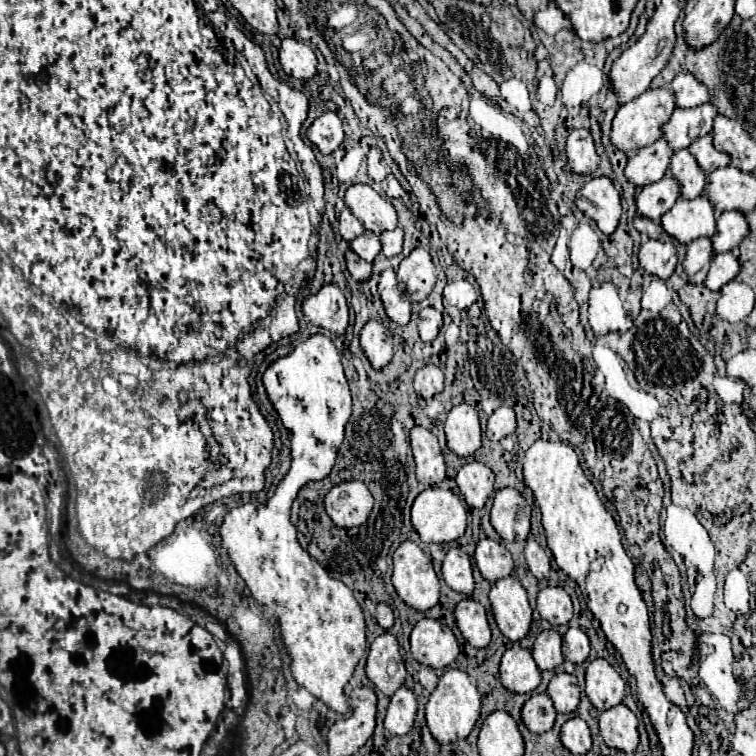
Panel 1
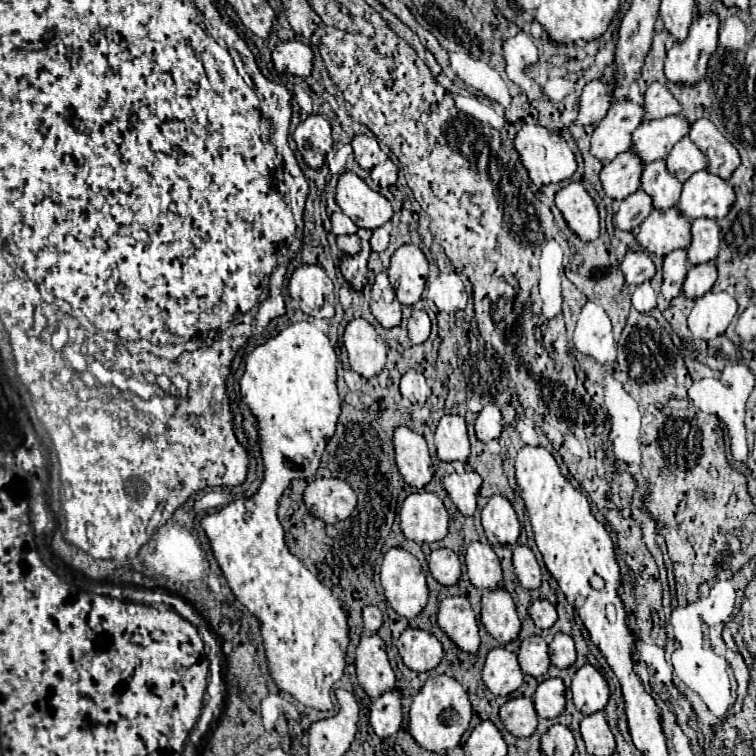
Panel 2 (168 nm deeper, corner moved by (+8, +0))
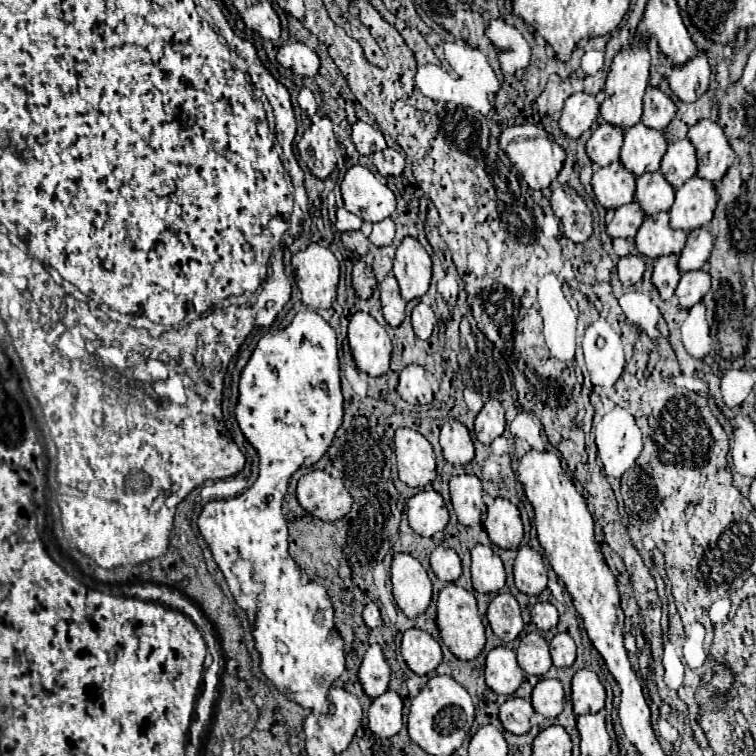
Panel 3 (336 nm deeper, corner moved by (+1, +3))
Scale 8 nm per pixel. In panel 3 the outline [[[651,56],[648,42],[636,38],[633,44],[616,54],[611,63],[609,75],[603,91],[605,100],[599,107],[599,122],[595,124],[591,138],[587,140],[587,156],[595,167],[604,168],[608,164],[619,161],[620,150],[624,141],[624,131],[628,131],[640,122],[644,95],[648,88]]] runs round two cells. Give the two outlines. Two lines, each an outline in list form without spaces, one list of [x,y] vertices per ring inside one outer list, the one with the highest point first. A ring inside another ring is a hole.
[[[636,38],[633,44],[616,54],[602,90],[605,100],[599,107],[599,120],[610,124],[610,127],[622,128],[622,131],[628,131],[629,128],[640,122],[644,95],[648,88],[650,62],[648,42],[641,41],[640,38]]]
[[[599,120],[595,124],[591,138],[587,140],[587,156],[595,167],[604,168],[619,161],[620,150],[624,141],[622,128],[610,127],[610,124]]]

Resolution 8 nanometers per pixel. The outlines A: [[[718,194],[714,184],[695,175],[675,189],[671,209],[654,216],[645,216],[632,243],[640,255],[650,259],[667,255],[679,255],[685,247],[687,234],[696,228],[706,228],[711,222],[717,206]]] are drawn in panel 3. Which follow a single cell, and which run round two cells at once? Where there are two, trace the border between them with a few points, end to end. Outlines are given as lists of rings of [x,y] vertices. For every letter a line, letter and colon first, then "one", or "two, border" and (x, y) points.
A: two, border (668, 211), (669, 225), (676, 229), (684, 230), (687, 233)

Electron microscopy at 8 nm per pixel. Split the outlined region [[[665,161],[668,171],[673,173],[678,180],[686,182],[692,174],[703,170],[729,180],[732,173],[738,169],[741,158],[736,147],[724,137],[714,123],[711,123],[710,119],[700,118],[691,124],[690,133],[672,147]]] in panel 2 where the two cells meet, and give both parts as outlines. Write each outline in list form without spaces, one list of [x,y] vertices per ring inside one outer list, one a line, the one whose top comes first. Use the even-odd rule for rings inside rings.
[[[700,118],[691,124],[687,136],[706,155],[707,171],[729,180],[740,165],[740,153],[714,123],[710,119]]]
[[[688,136],[682,137],[666,157],[668,171],[686,182],[692,174],[707,170],[707,157]]]

